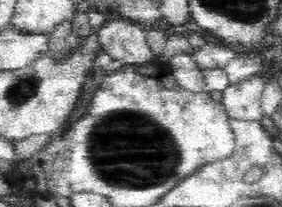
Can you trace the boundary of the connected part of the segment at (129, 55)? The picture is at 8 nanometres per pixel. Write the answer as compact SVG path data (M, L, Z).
M110 19L102 26L101 41L105 53L111 56L112 60L120 61L122 64L142 64L153 61L154 54L147 45L146 28L139 23L129 19Z

